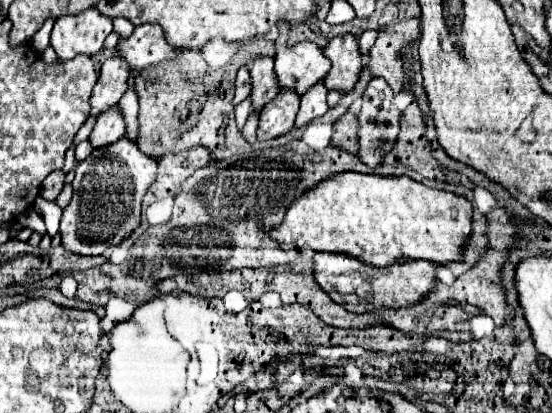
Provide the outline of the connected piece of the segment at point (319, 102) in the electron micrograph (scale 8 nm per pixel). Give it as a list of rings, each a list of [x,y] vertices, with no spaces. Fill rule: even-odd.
[[[320,80],[320,84],[314,84],[314,88],[310,88],[310,92],[306,92],[306,96],[302,96],[300,110],[296,116],[296,126],[304,126],[328,110],[326,94],[328,94],[328,90]]]

